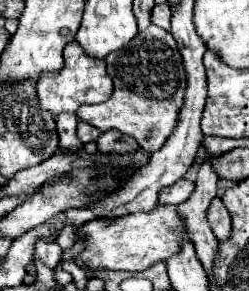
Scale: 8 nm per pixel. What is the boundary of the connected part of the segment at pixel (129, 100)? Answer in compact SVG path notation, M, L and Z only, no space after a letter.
M149 26L147 30L139 32L133 42L129 42L129 48L109 54L105 62L107 74L115 86L111 98L103 104L81 106L81 110L77 110L77 116L101 132L113 128L127 136L133 136L137 144L147 152L161 150L177 126L187 88L183 58L179 54L175 38L159 26Z

